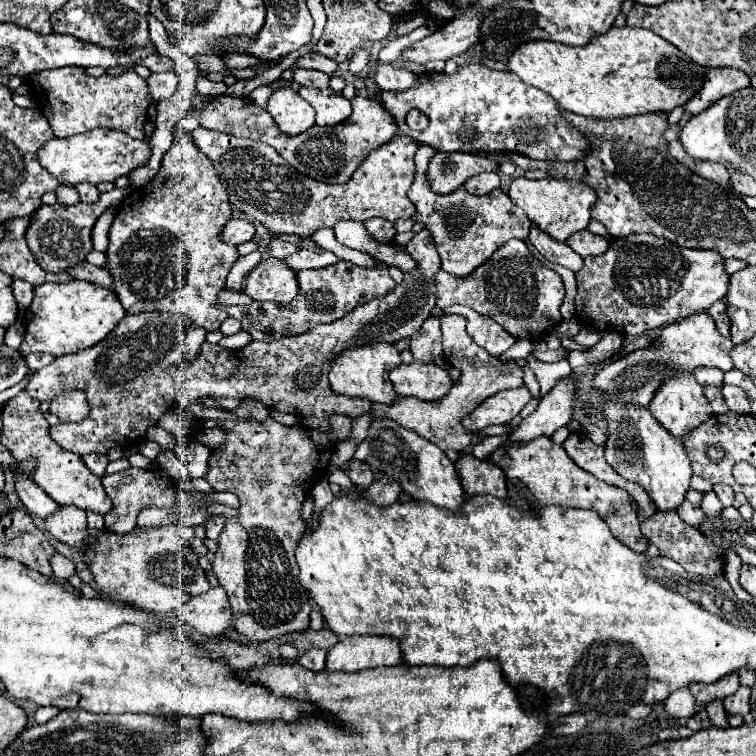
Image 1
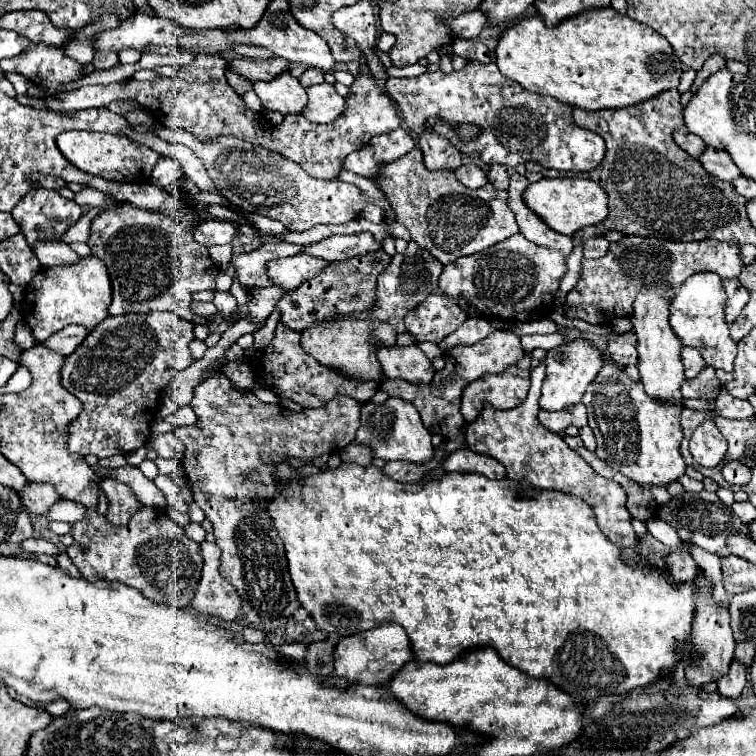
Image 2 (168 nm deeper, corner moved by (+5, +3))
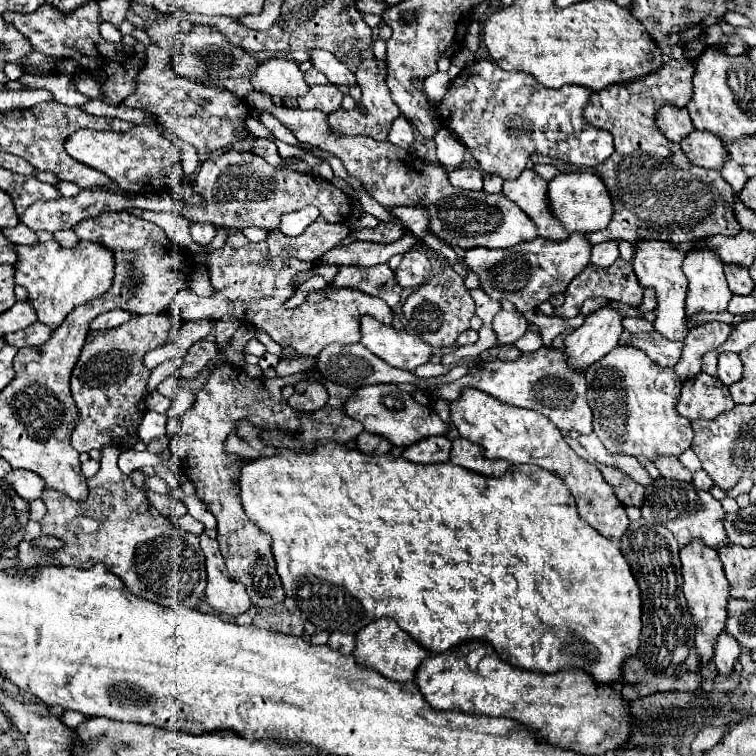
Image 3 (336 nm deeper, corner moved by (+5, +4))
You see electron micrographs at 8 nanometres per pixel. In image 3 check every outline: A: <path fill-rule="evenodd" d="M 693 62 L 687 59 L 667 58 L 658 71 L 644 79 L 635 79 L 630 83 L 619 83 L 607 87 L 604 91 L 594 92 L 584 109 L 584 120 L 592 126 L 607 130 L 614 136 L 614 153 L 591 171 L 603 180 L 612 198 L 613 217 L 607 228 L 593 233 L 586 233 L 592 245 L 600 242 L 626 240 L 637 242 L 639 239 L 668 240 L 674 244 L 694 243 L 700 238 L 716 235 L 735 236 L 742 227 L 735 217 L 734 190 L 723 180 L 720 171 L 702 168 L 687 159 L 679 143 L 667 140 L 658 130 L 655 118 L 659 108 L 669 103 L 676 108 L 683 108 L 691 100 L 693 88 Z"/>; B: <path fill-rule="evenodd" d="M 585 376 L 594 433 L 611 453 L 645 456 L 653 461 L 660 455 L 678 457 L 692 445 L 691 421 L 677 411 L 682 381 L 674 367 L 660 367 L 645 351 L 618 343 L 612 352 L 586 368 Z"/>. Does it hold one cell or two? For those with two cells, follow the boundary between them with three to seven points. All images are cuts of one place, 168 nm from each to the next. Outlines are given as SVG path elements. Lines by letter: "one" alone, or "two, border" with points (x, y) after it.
A: one
B: one

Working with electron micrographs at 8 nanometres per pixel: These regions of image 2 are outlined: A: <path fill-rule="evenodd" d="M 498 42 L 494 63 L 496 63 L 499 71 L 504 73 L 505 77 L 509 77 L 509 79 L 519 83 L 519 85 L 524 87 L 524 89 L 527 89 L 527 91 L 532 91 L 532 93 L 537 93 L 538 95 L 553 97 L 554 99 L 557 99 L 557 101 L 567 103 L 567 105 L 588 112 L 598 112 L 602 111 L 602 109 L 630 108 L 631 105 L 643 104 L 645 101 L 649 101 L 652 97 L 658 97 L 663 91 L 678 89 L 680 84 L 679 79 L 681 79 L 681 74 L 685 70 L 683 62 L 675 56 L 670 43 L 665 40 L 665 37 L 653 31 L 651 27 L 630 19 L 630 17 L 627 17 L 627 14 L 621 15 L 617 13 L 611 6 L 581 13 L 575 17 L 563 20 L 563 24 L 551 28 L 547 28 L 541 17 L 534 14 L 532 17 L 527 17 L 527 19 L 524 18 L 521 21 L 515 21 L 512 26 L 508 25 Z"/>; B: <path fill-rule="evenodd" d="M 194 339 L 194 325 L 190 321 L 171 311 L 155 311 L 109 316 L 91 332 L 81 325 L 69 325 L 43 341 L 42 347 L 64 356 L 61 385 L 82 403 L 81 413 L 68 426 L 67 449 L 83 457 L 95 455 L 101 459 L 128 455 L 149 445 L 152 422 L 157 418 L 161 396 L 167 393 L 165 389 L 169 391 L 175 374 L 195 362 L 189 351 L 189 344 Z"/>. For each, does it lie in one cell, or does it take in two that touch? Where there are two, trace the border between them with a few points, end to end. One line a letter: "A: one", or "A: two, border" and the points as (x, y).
A: one
B: two, border (88, 332), (82, 341), (69, 354), (64, 356)

